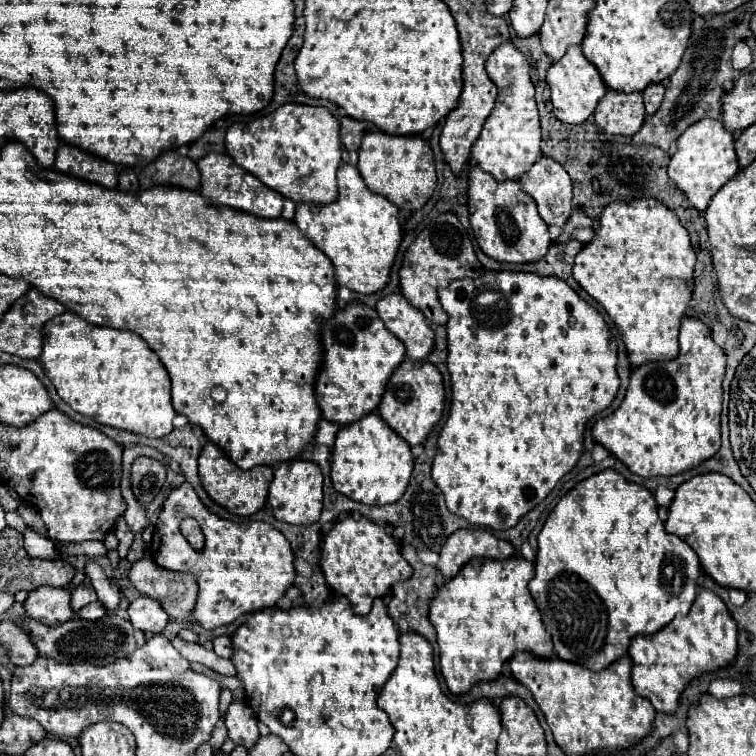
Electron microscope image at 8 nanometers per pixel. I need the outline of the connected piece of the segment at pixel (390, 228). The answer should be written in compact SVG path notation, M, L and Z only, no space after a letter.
M341 165L337 181L339 199L331 205L297 205L295 223L301 233L333 261L341 287L371 295L389 283L391 267L401 245L399 209L385 197L371 193L355 165Z

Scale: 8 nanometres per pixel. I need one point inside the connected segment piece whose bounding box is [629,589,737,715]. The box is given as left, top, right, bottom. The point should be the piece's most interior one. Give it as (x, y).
(664, 664)

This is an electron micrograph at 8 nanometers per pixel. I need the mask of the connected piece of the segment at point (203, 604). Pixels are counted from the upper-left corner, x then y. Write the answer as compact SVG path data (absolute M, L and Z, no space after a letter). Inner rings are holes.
M187 483L173 489L161 509L151 541L151 557L165 569L193 573L197 577L199 597L193 617L205 629L229 625L243 613L273 607L293 585L297 575L293 567L295 555L291 545L275 527L263 521L239 525L217 517L199 501L195 489L191 489ZM185 517L197 519L203 529L205 547L201 553L191 549L179 531L179 523Z

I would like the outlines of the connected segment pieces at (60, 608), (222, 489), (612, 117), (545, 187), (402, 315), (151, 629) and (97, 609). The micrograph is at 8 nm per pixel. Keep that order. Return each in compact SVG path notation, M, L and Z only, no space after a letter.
M43 585L33 589L23 605L31 619L37 619L45 625L57 625L73 619L75 613L71 611L69 601L71 601L69 589Z
M209 441L199 455L199 477L201 477L203 489L217 505L225 507L227 511L231 511L235 515L249 517L249 515L255 515L265 505L267 493L269 493L269 483L273 479L273 469L267 465L255 467L249 471L235 469L235 465L231 465L231 461L227 461L227 457L223 457L223 451L215 443Z
M607 91L595 109L595 123L607 135L635 135L645 121L641 93Z
M541 155L519 183L535 199L539 215L547 225L565 225L573 209L573 187L563 165Z
M393 293L377 303L377 313L391 333L395 333L413 361L425 361L435 345L435 333L425 315L403 295Z
M137 597L135 601L131 601L127 611L129 621L135 625L135 629L141 629L145 633L161 633L169 623L165 609L151 597Z
M93 601L93 603L89 603L87 607L83 607L83 609L79 611L79 617L87 619L87 621L95 621L95 619L101 619L105 613L107 613L107 611L105 611L103 603L101 603L101 601Z

